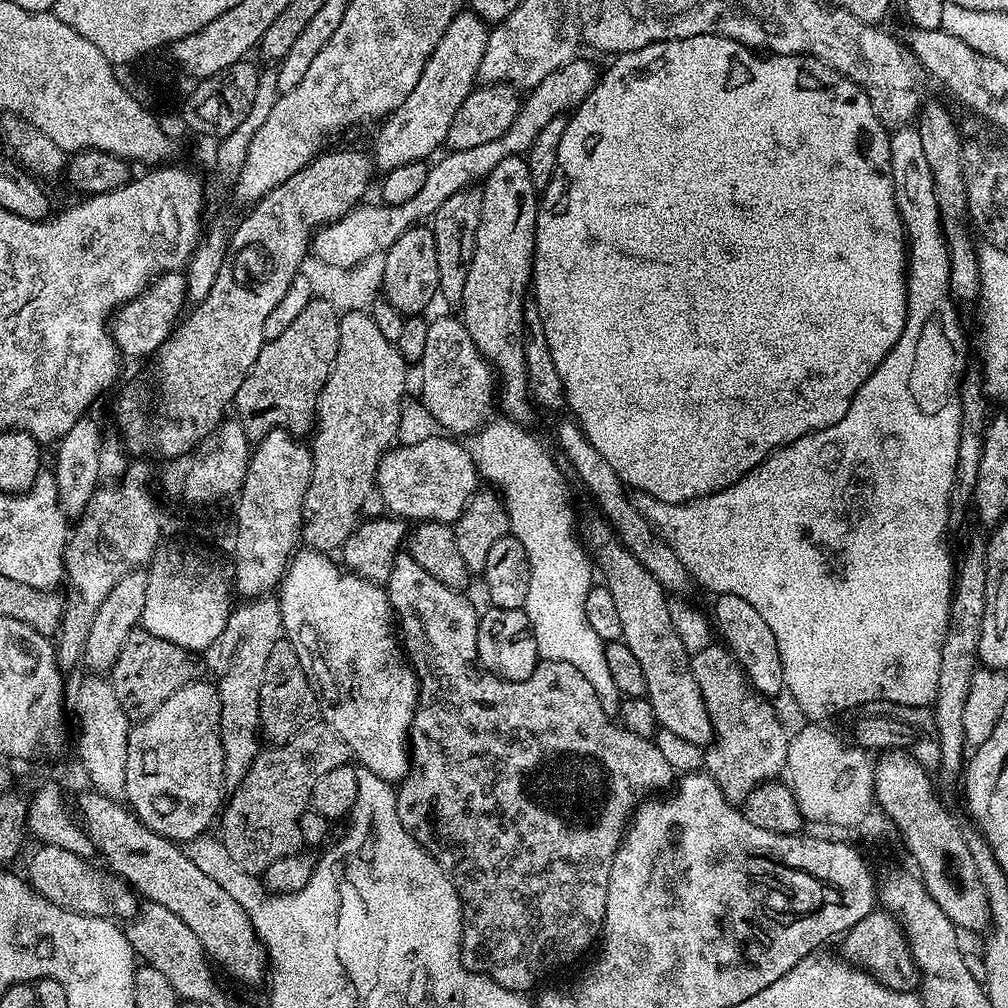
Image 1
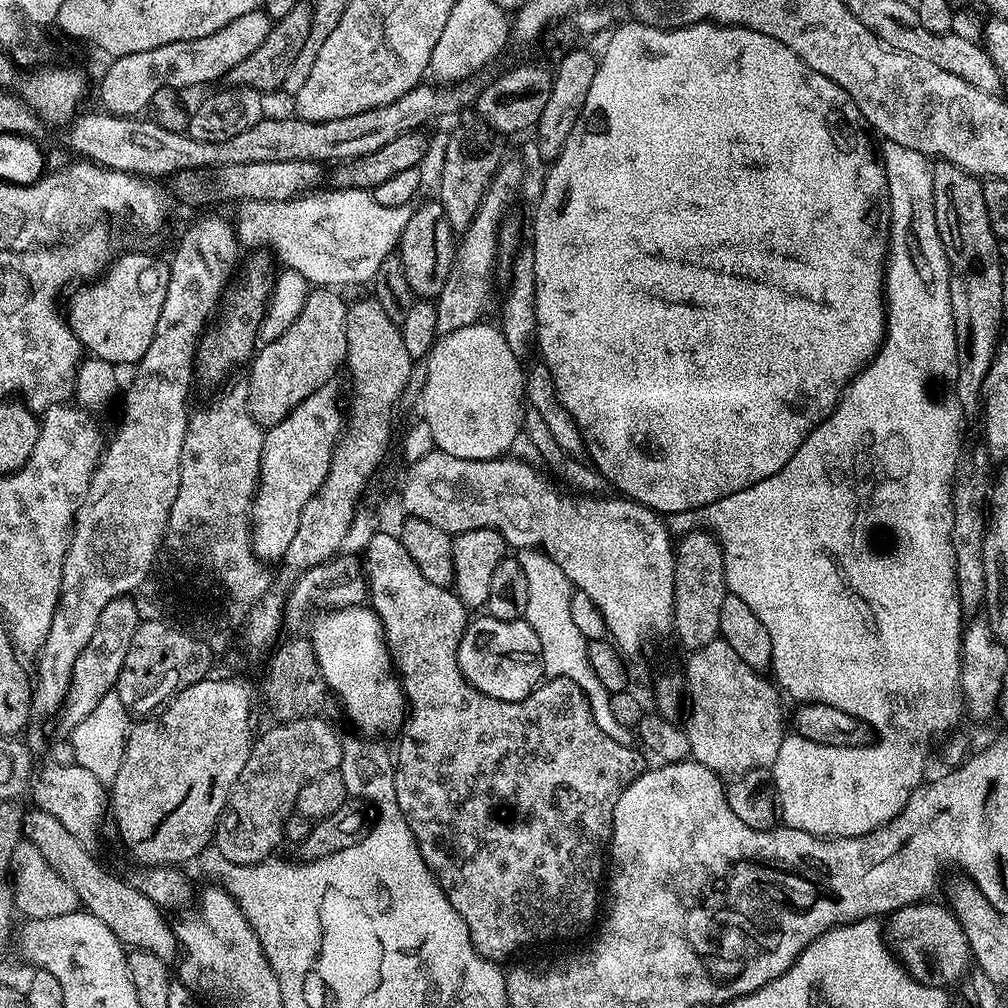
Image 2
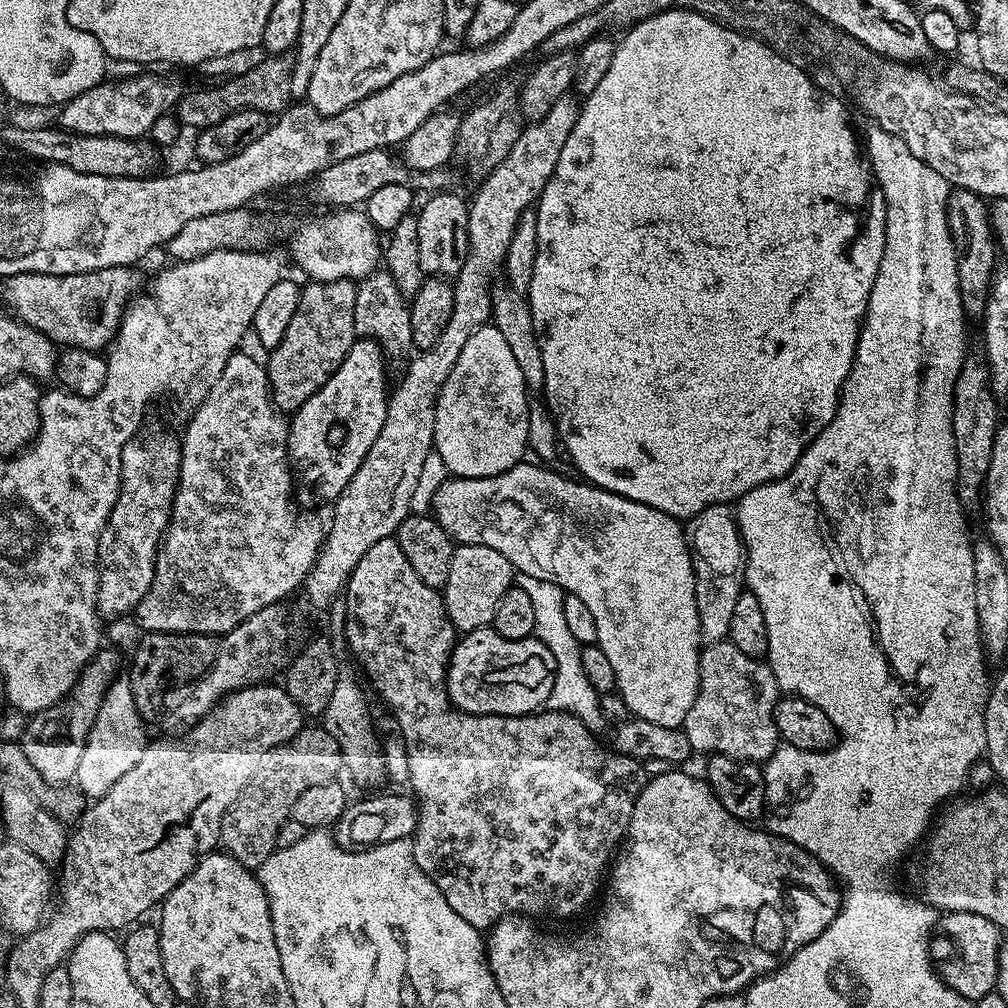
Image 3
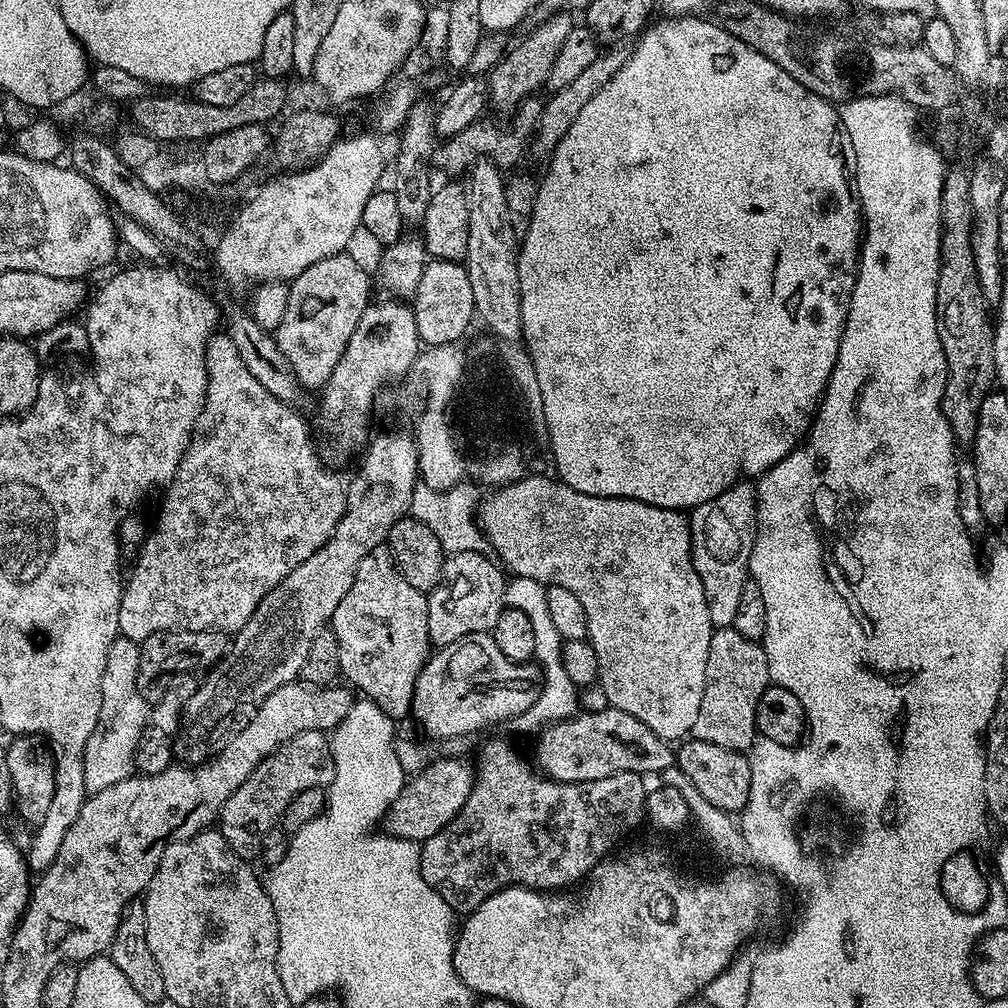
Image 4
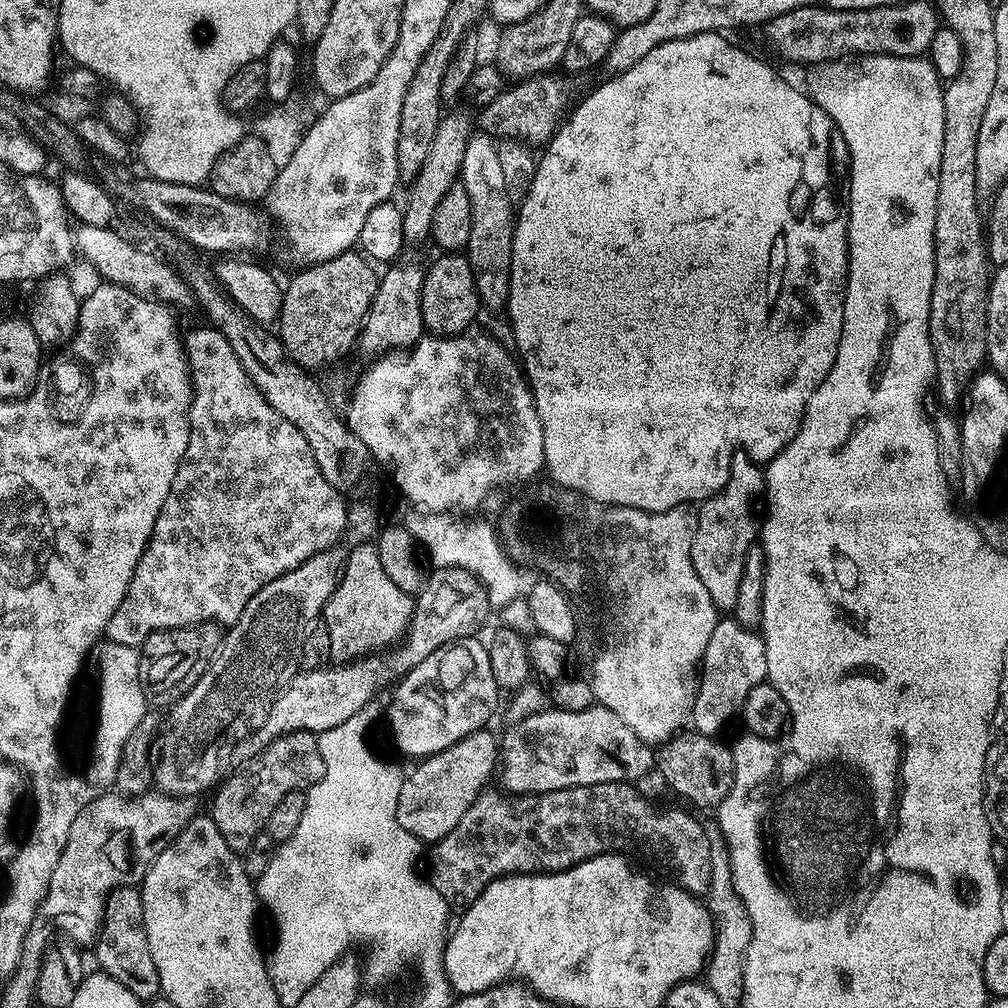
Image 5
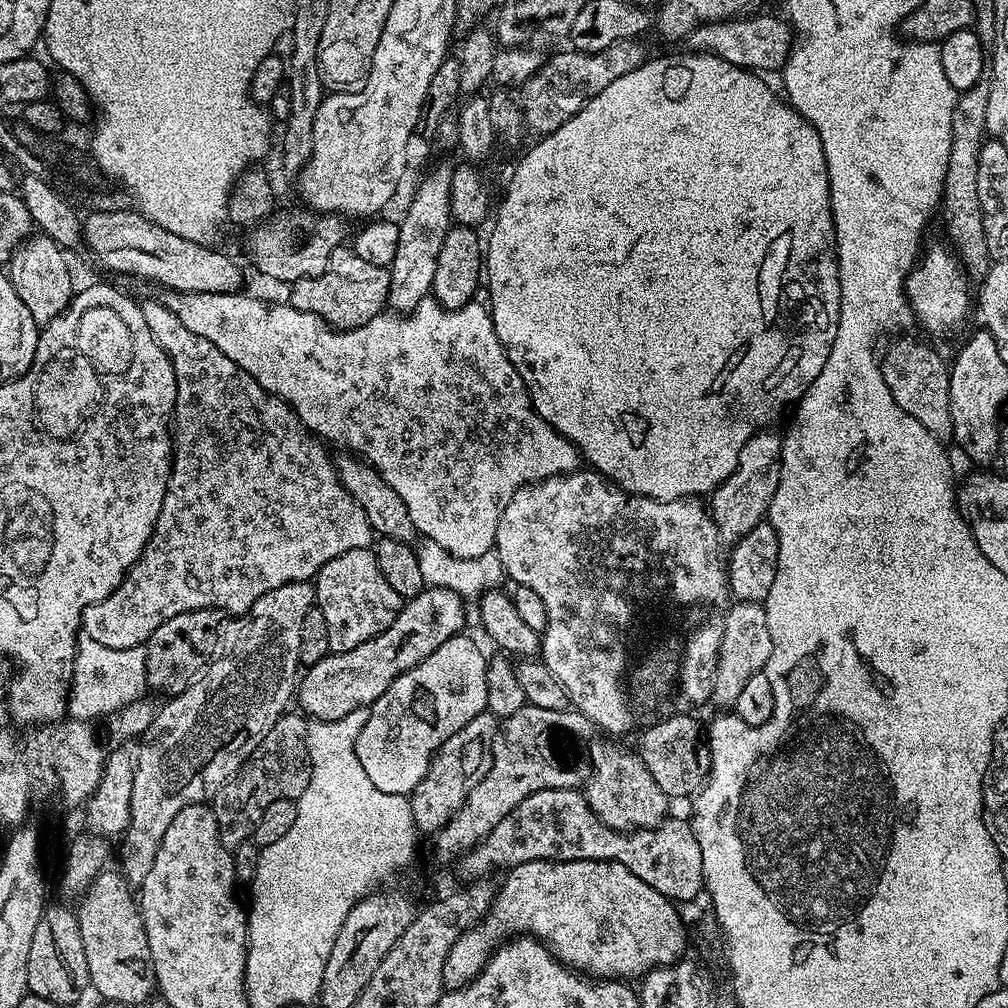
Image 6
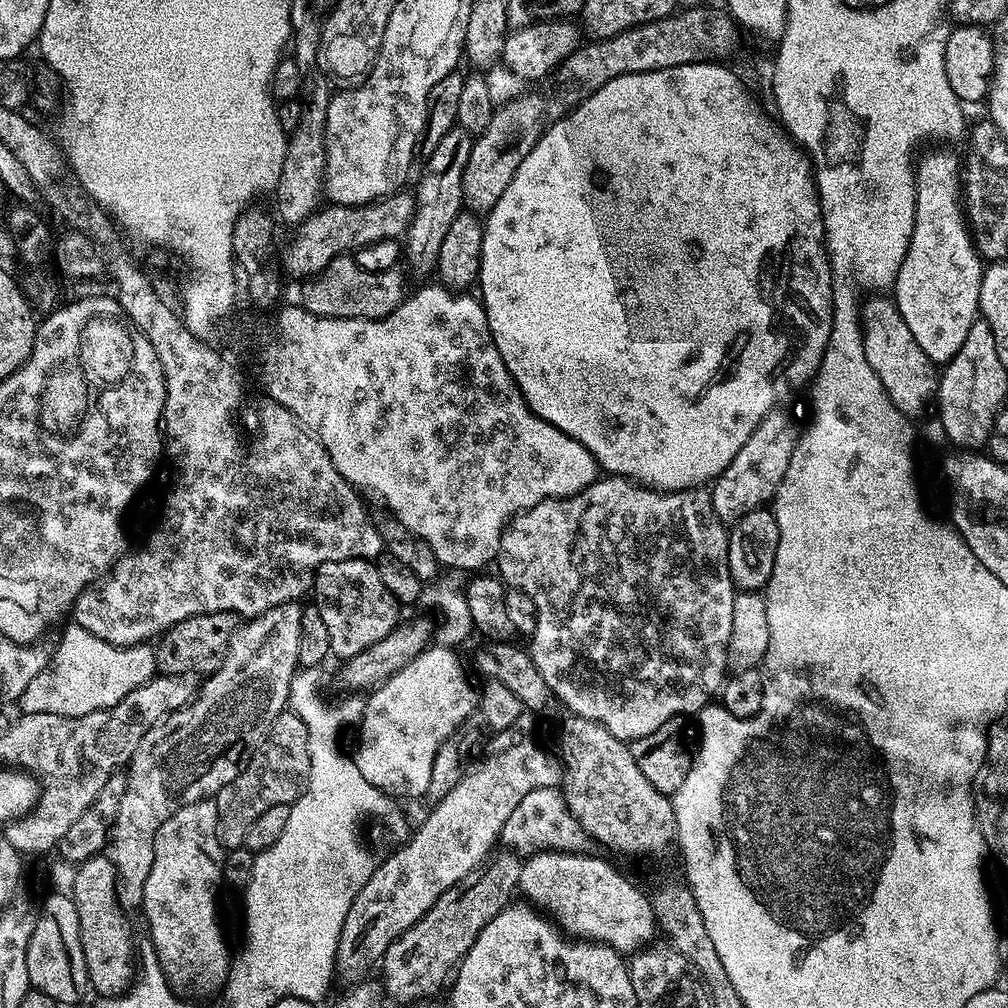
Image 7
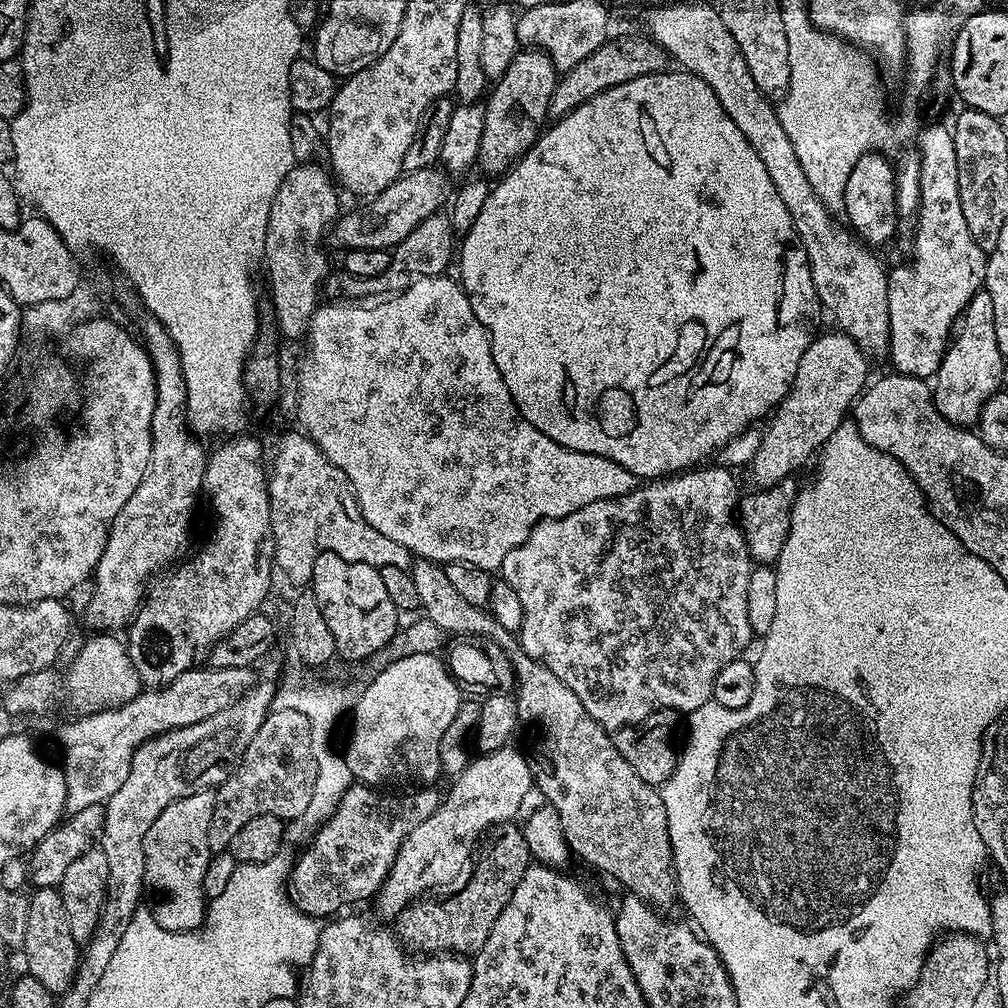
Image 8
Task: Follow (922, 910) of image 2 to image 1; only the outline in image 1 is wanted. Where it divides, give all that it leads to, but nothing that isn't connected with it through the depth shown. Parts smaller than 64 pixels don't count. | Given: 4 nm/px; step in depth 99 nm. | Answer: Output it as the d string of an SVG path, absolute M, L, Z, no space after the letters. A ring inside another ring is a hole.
M874 910L866 914L862 922L854 922L852 929L843 933L840 942L839 951L843 959L849 964L855 964L875 980L880 980L882 986L899 992L916 992L919 989L920 971L912 957L908 939L904 936L899 922L889 912Z

